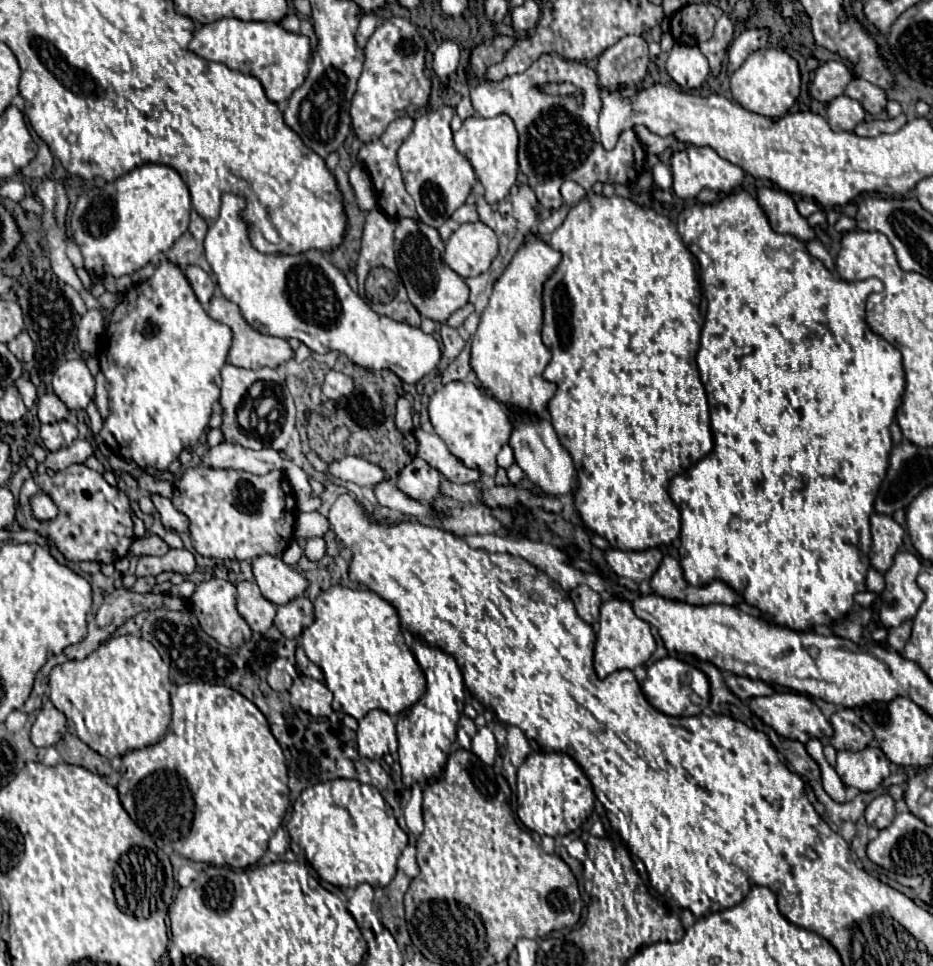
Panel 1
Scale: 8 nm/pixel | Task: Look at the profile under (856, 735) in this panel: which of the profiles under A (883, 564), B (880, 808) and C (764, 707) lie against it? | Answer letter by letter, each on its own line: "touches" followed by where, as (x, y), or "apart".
A: apart
B: apart
C: touches (832, 729)

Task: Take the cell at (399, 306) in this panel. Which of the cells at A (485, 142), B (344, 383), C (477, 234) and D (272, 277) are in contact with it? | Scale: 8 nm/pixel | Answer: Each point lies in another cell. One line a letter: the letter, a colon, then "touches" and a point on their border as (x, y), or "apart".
A: apart
B: apart
C: apart
D: touches (395, 320)

